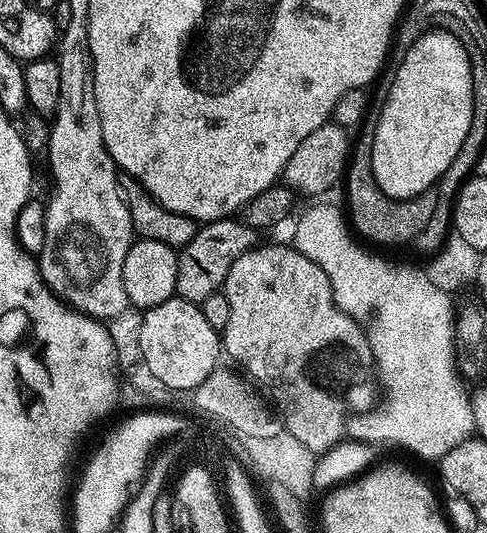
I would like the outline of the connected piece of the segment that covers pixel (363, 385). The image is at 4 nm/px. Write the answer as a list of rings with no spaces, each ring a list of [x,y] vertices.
[[[258,243],[240,255],[232,263],[232,271],[228,271],[224,292],[229,304],[228,323],[221,334],[225,356],[230,356],[235,361],[233,364],[247,374],[273,384],[289,418],[286,432],[315,455],[328,452],[343,440],[347,416],[371,408],[376,399],[374,356],[365,331],[347,313],[338,310],[328,275],[290,243]]]

